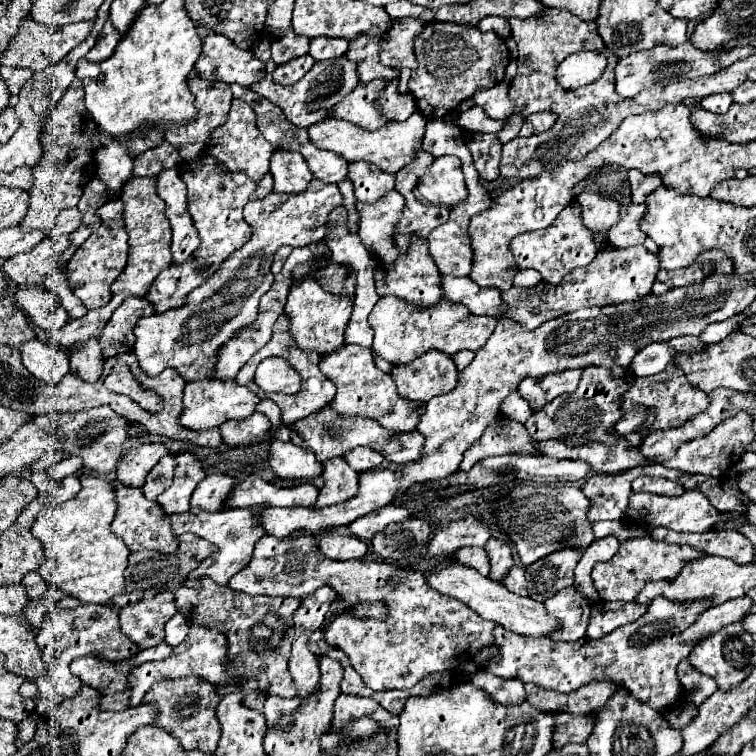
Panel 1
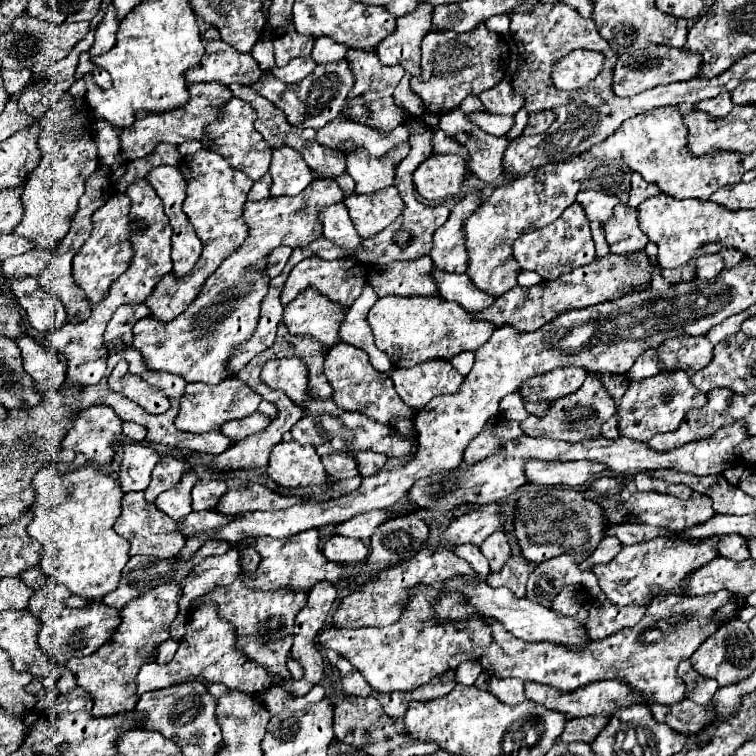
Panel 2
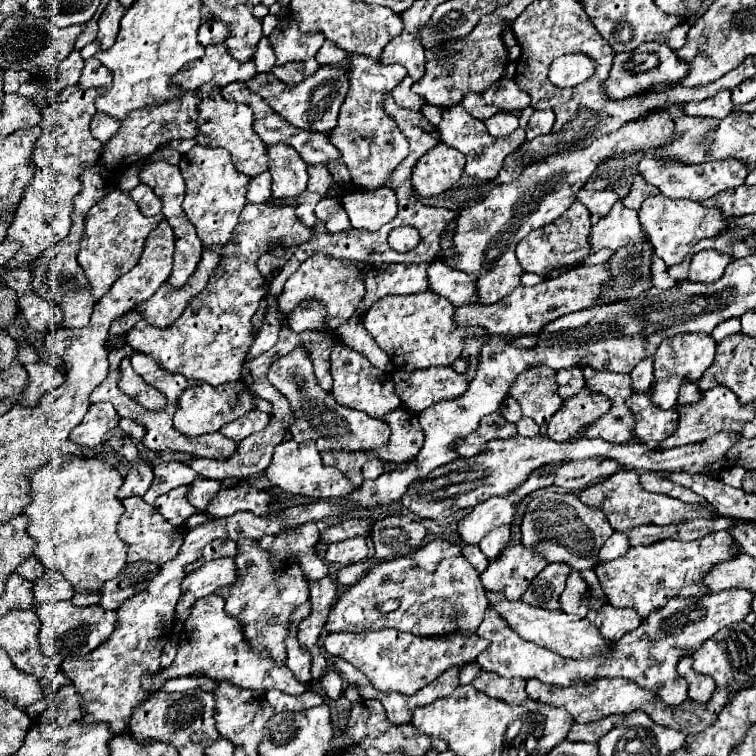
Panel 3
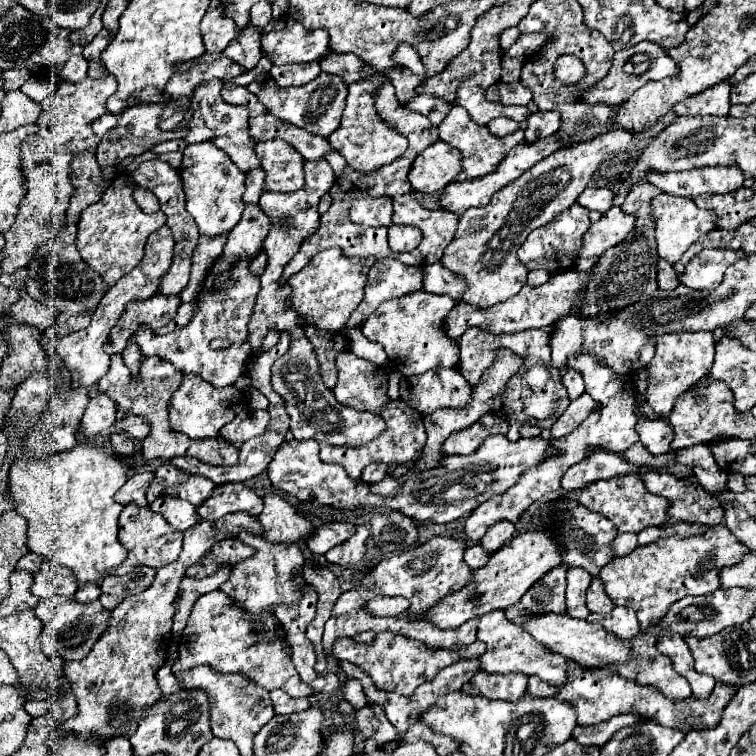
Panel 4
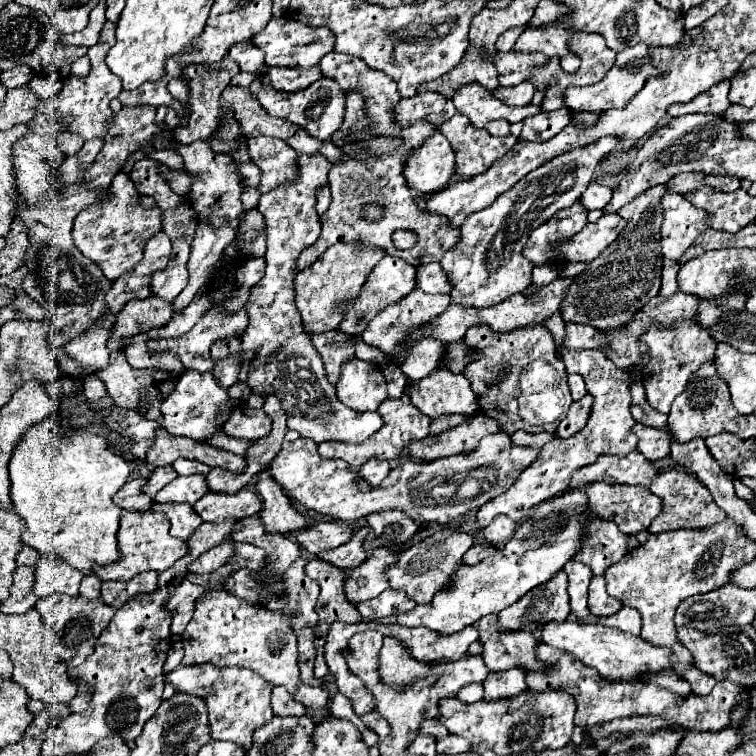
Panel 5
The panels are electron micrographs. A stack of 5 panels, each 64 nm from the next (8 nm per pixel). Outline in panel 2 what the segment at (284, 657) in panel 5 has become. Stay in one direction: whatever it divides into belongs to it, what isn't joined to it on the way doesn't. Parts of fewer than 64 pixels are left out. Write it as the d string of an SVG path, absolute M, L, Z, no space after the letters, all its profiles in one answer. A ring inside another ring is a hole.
M206 604L200 610L192 612L186 622L186 630L188 632L184 634L184 640L180 640L180 648L176 650L174 658L168 664L148 662L140 668L140 672L136 674L136 686L138 686L136 696L142 696L144 692L150 692L154 688L166 688L166 686L178 684L180 680L186 680L190 676L200 676L208 682L220 682L228 686L230 690L242 690L250 694L266 690L272 684L272 678L262 666L248 662L242 656L242 652L236 650L234 626L220 620L212 604Z

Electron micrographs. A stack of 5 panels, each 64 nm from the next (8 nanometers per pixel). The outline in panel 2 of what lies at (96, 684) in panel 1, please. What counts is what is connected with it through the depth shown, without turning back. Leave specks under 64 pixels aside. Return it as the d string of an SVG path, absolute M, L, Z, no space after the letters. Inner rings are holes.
M162 584L144 596L138 596L138 600L132 600L126 604L126 608L120 610L122 624L114 632L114 640L106 644L106 648L100 648L98 652L68 660L70 672L76 676L78 684L94 696L94 716L112 716L118 712L128 712L136 706L136 684L134 676L138 674L138 668L146 662L154 660L154 650L164 640L170 638L168 626L178 614L178 600L182 596L180 584Z

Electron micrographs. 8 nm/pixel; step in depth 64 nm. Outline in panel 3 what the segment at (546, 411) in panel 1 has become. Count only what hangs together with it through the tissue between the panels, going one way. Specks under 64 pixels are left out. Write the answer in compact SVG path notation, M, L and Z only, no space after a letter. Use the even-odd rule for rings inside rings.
M586 386L572 398L564 400L558 412L546 424L546 436L556 442L578 440L584 430L612 408L608 396L590 392ZM522 418L520 422L518 422L518 434L522 434L522 436L536 436L540 432L540 426L532 420L532 418Z

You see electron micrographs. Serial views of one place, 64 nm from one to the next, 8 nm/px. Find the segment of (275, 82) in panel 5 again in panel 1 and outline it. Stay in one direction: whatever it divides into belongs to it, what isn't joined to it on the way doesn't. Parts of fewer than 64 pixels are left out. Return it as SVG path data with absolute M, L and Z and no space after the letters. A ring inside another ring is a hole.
M310 54L300 56L298 60L290 60L288 64L278 66L274 70L274 74L272 74L274 82L280 84L280 86L292 86L292 84L296 84L312 68L312 64L314 64L314 58Z

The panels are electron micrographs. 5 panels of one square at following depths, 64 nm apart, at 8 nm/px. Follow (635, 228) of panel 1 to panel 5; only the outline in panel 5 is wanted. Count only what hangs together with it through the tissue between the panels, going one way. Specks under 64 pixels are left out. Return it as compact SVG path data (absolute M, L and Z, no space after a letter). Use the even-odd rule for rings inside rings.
M616 212L604 214L598 222L586 224L578 236L570 242L560 244L560 256L568 262L590 262L598 254L602 254L626 228L626 220L620 218Z

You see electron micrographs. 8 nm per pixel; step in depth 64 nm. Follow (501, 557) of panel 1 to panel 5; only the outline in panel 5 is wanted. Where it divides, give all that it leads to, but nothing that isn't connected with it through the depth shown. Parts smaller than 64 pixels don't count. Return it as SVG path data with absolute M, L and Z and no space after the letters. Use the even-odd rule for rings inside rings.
M496 516L496 518L482 530L482 534L484 534L484 540L486 540L488 544L496 546L498 542L510 540L512 534L514 534L514 528L516 528L516 524L514 524L510 518L506 518L506 516Z

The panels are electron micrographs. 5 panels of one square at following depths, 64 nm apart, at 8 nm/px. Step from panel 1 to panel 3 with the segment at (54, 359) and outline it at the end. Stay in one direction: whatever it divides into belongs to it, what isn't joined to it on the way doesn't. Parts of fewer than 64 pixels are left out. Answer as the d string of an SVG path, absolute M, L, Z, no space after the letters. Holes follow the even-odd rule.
M40 358L34 364L26 364L24 368L28 372L28 388L24 392L22 406L34 406L34 404L38 404L38 400L46 392L58 388L64 382L64 374L58 368L50 366L44 358Z

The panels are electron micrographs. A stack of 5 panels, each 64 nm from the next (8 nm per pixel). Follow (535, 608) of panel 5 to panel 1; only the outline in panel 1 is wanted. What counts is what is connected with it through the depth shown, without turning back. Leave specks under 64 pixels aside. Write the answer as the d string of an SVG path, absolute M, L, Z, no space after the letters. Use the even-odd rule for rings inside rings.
M562 548L556 550L542 560L526 566L528 580L528 596L532 600L546 600L554 596L558 590L574 584L574 568L582 558L580 548Z

